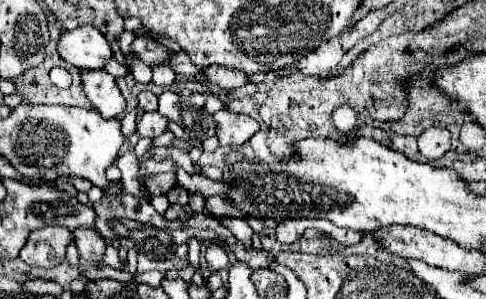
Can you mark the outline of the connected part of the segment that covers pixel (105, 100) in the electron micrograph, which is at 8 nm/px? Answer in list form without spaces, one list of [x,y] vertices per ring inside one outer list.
[[[105,69],[83,73],[83,89],[103,117],[117,117],[125,111],[125,99]]]

